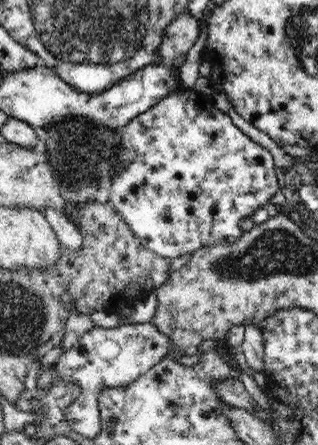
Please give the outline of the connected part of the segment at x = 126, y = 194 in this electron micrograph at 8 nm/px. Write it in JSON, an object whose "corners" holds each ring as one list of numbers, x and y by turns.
{"corners":[[178,86,161,101,150,106,139,116,133,117,123,128,121,141,119,141,113,150,113,173,111,179,111,198,110,202,123,215,125,222,131,227,141,244,153,251,154,254,161,255,161,258,175,258,181,256,181,252,191,252,203,250,205,246,227,246,233,244,243,235,241,230,241,220,245,216,251,216,259,206,265,206,269,196,273,196,279,190,277,176,275,176,275,166,273,166,273,156,265,147,255,143,250,137,247,137,234,123,227,113,223,113,215,107,213,96,200,94,194,89]]}

